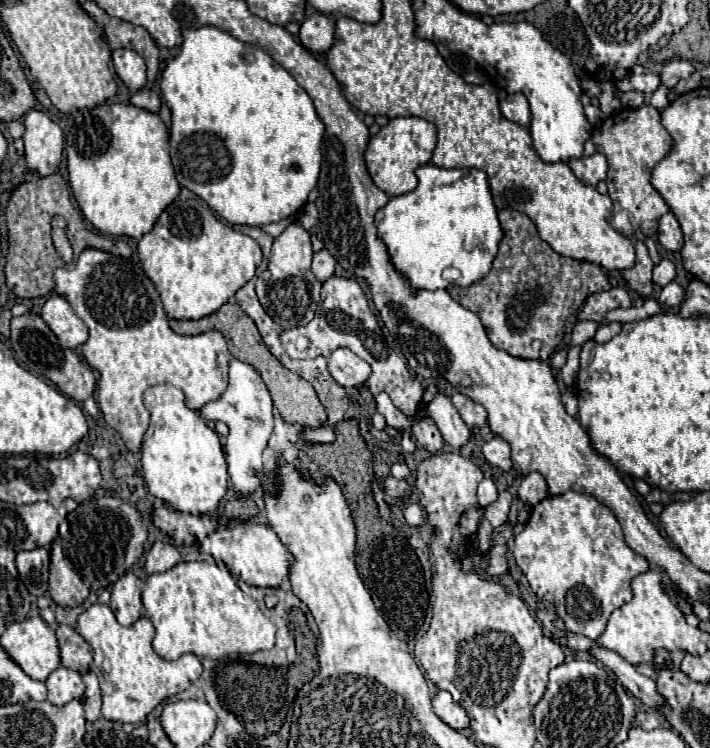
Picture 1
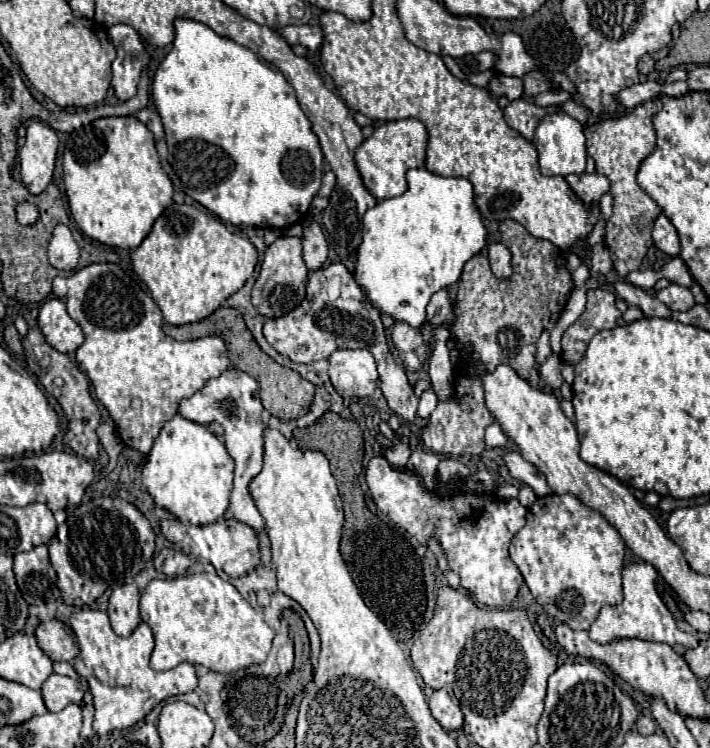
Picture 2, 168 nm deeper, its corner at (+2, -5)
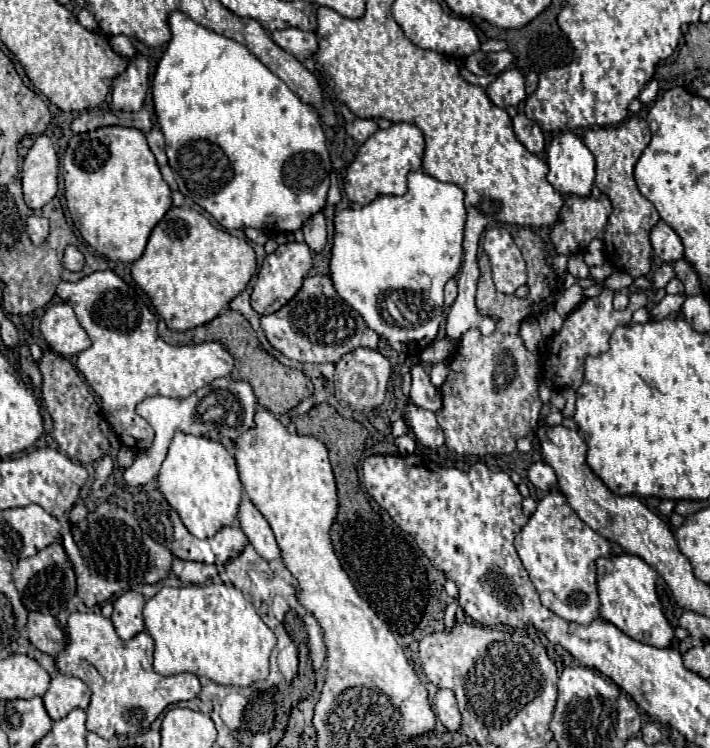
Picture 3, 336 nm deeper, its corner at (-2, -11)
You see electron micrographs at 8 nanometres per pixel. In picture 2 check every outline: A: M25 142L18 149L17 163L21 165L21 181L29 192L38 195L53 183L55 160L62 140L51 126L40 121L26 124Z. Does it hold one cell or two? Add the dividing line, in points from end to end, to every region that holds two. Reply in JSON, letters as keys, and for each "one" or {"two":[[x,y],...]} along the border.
{"A":"one"}

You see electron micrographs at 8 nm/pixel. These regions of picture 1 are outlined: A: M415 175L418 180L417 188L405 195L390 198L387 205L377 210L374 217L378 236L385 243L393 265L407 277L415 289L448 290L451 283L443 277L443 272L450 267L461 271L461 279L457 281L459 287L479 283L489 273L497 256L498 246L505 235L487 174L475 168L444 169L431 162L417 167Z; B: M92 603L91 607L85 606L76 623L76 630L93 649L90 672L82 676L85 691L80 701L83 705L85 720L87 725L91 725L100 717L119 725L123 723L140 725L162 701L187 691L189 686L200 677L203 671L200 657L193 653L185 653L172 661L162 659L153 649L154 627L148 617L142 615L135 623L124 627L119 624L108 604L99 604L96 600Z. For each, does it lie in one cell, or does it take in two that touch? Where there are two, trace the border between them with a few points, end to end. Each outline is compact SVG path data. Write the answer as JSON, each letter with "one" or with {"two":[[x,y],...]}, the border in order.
{"A":"one","B":{"two":[[90,672],[98,680],[101,693],[100,713],[102,716]]}}

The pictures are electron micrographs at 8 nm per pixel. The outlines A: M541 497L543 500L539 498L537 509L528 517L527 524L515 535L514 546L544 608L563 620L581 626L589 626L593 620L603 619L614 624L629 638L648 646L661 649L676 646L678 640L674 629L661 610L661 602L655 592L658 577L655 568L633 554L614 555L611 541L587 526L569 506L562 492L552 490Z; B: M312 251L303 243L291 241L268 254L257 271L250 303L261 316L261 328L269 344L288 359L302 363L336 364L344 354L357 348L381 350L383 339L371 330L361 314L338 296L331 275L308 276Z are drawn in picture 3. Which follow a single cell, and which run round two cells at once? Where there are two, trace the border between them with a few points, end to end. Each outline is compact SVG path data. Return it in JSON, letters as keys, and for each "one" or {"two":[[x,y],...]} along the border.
{"A":{"two":[[614,555],[600,557],[595,562],[598,598],[600,601],[598,610],[600,618]]},"B":{"two":[[308,276],[302,281],[300,288],[289,301],[277,311],[261,316]]}}

